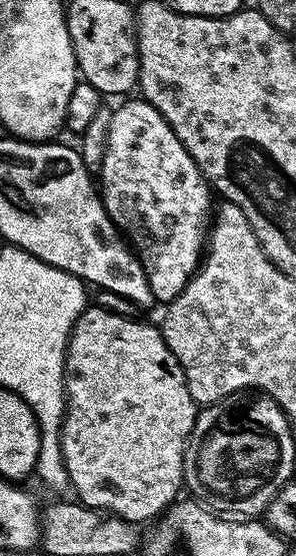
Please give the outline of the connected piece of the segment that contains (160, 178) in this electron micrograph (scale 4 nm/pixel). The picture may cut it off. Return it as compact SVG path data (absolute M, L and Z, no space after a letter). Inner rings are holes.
M126 99L125 104L113 110L106 152L99 173L99 182L101 179L103 184L100 182L101 197L108 215L134 246L145 268L154 299L158 303L161 301L162 304L168 304L181 295L202 261L207 246L207 231L211 226L211 187L165 117L146 99L131 99Z

